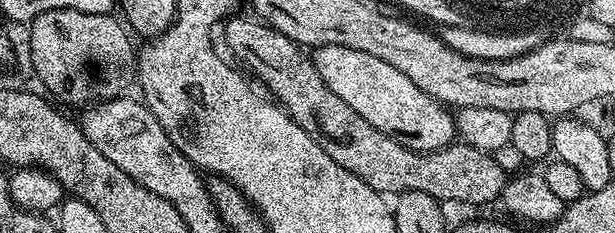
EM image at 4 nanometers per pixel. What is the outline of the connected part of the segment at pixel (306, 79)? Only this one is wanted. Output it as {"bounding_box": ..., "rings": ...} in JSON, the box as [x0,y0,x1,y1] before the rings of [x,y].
{"bounding_box":[222,16,509,205],"rings":[[[229,16],[222,25],[229,51],[275,98],[280,108],[296,120],[298,127],[302,127],[302,131],[338,163],[338,167],[346,167],[346,171],[358,175],[362,183],[370,183],[374,191],[385,195],[426,191],[426,195],[434,195],[441,203],[461,201],[464,205],[488,205],[499,198],[509,174],[496,165],[493,154],[465,143],[453,143],[433,153],[419,153],[399,145],[393,137],[378,131],[378,127],[370,127],[354,107],[338,99],[338,95],[322,83],[322,75],[318,75],[311,56],[296,42],[286,39],[286,35],[274,31],[259,19],[236,16]]]}

